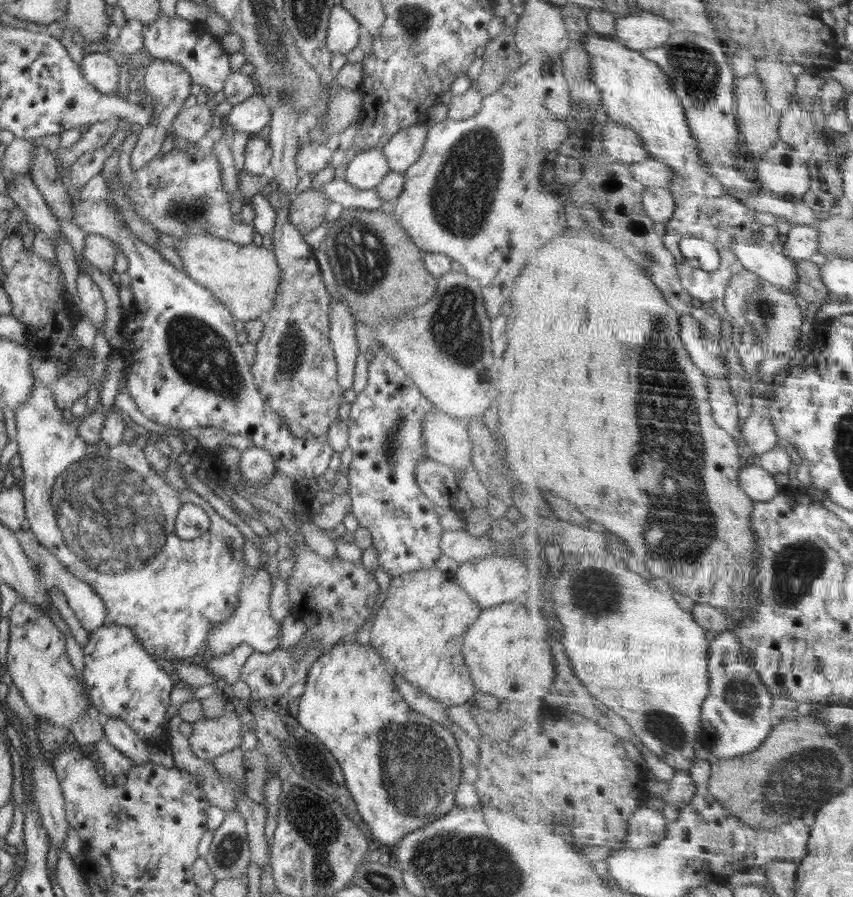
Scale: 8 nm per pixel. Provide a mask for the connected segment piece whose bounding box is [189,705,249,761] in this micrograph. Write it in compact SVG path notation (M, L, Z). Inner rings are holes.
M233 706L217 719L202 718L192 723L189 745L192 752L204 760L212 761L217 756L246 745L249 736L242 737L242 723L238 719L241 706Z

